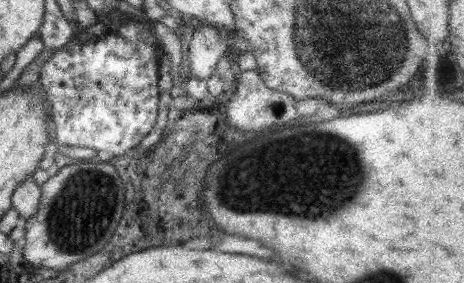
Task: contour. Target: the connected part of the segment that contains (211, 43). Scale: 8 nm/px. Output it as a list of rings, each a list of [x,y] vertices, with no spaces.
[[[196,22],[188,50],[190,76],[209,79],[217,72],[218,58],[232,48],[232,44],[232,37],[220,36],[217,26]]]

